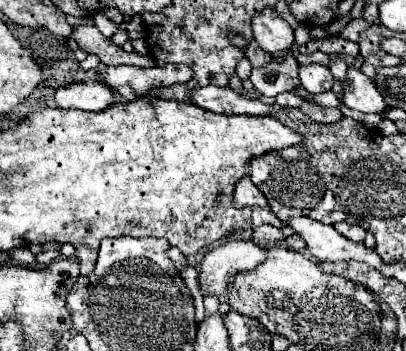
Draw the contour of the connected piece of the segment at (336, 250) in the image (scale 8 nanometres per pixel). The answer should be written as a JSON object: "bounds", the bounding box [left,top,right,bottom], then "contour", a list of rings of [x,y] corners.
{"bounds":[286,216,378,268],"contour":[[[306,216],[288,218],[286,222],[290,228],[294,228],[306,240],[310,254],[316,256],[320,262],[356,260],[356,262],[366,262],[372,268],[378,268],[378,264],[376,264],[378,256],[372,248],[366,248],[364,244],[356,244],[356,242],[340,236],[332,226],[320,224]]]}

